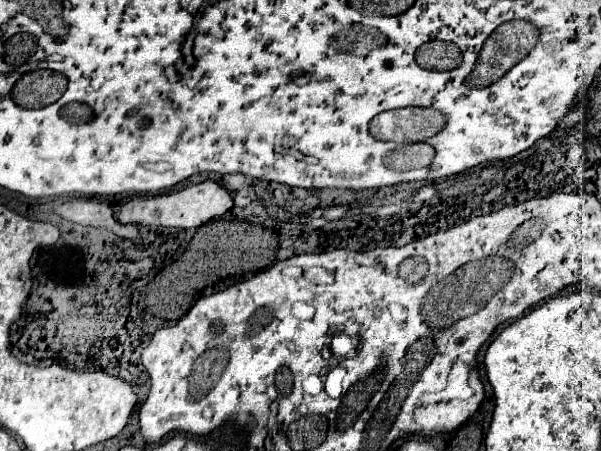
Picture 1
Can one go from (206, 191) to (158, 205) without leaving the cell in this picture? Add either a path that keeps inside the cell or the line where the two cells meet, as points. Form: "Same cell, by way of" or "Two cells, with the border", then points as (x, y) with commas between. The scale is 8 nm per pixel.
Same cell, by way of (187, 205)

